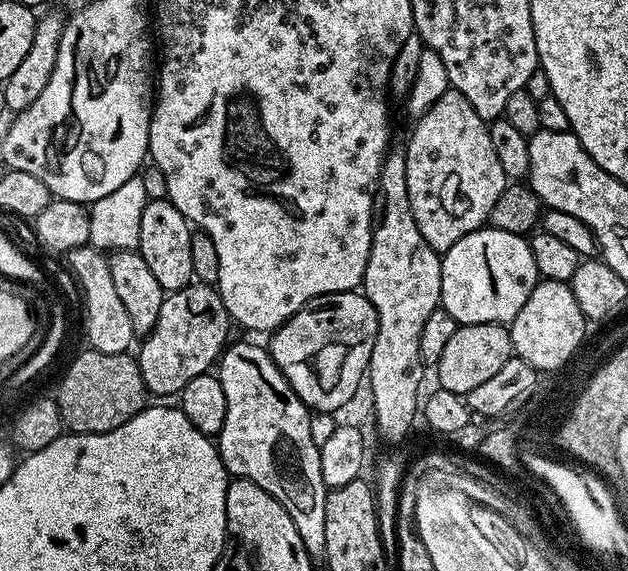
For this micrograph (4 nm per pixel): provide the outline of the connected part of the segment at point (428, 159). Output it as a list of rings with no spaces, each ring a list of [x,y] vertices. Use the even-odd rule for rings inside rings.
[[[445,93],[416,121],[409,145],[404,146],[407,195],[423,239],[433,249],[444,251],[488,222],[507,178],[491,147],[487,122],[475,115],[475,107],[463,95]]]

